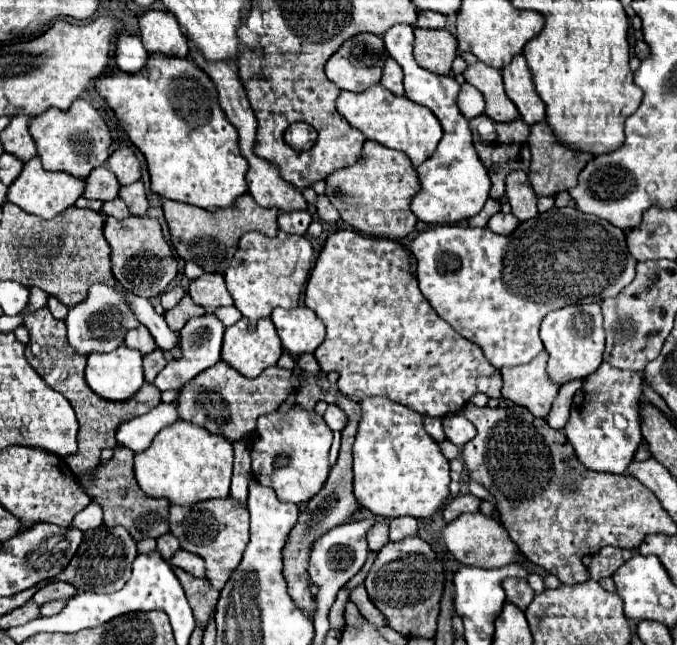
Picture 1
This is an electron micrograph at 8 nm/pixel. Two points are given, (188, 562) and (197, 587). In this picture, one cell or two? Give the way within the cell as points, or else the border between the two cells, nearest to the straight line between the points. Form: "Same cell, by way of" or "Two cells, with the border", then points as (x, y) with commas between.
Two cells, with the border (173, 567), (181, 568), (181, 570), (185, 570), (185, 572), (188, 572), (189, 574), (196, 576), (197, 578), (204, 578)

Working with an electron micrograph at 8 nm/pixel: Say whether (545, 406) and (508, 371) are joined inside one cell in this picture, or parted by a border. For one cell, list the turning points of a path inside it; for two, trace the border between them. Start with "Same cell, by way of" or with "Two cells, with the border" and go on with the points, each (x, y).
Same cell, by way of (540, 398)

